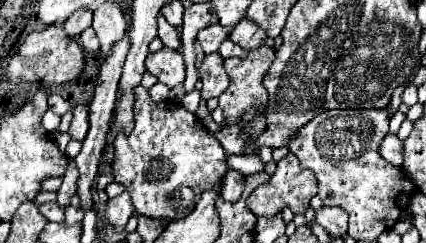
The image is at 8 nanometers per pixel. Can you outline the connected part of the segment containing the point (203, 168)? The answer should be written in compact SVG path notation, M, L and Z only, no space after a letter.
M142 86L136 88L134 130L128 138L118 134L114 146L114 178L130 192L136 214L148 218L184 218L206 186L214 186L226 174L224 148L198 118L172 100L156 104Z

